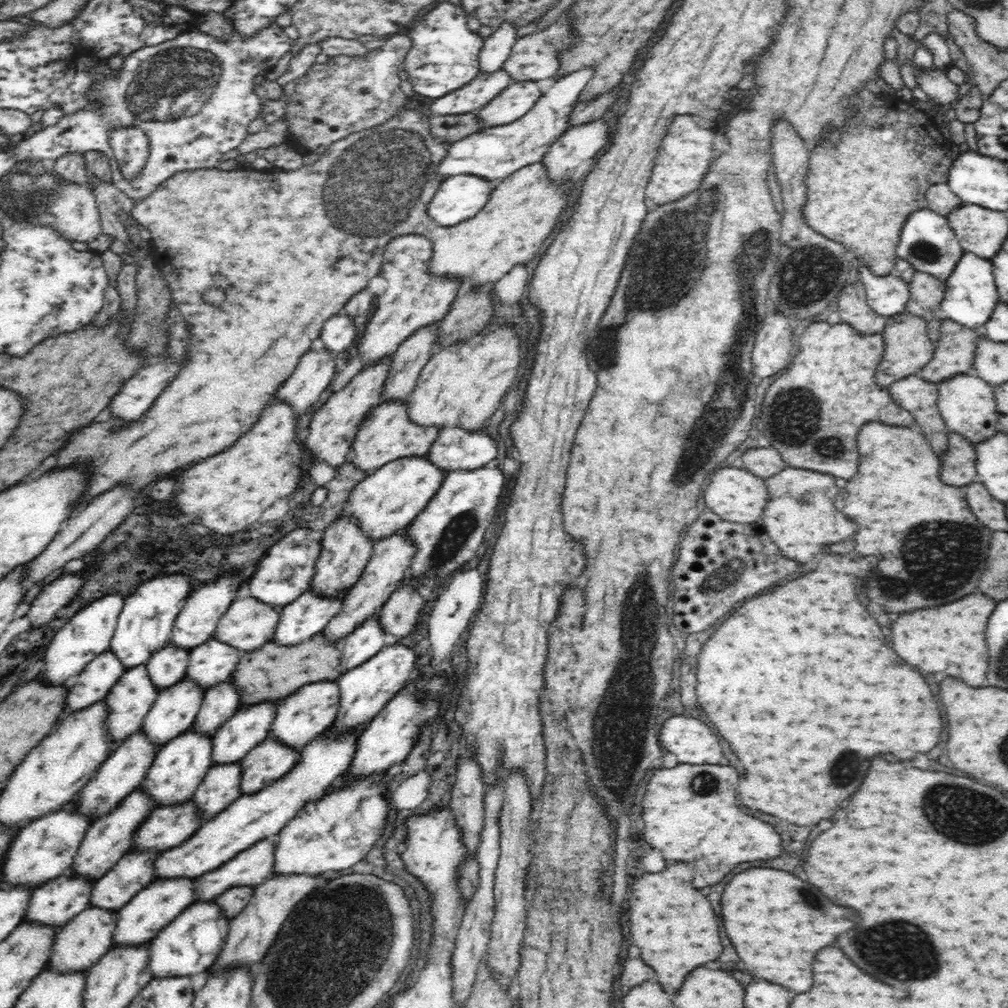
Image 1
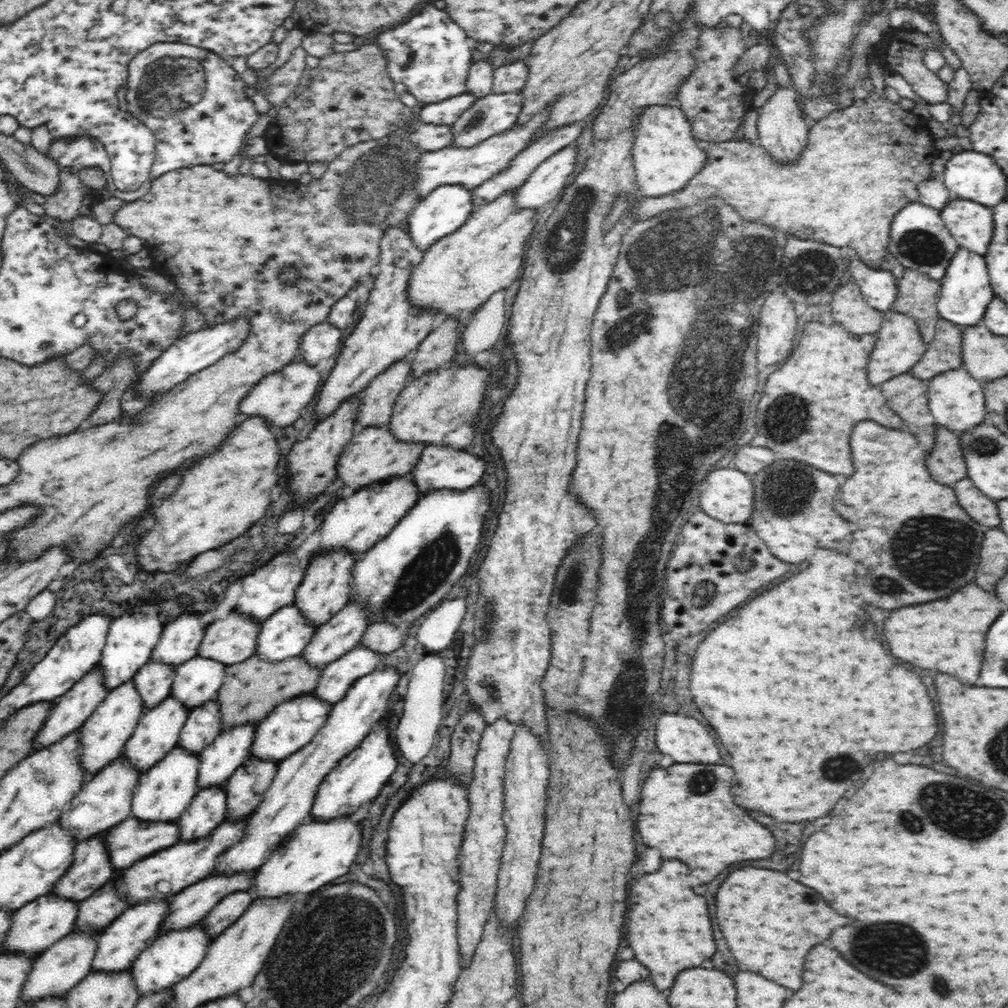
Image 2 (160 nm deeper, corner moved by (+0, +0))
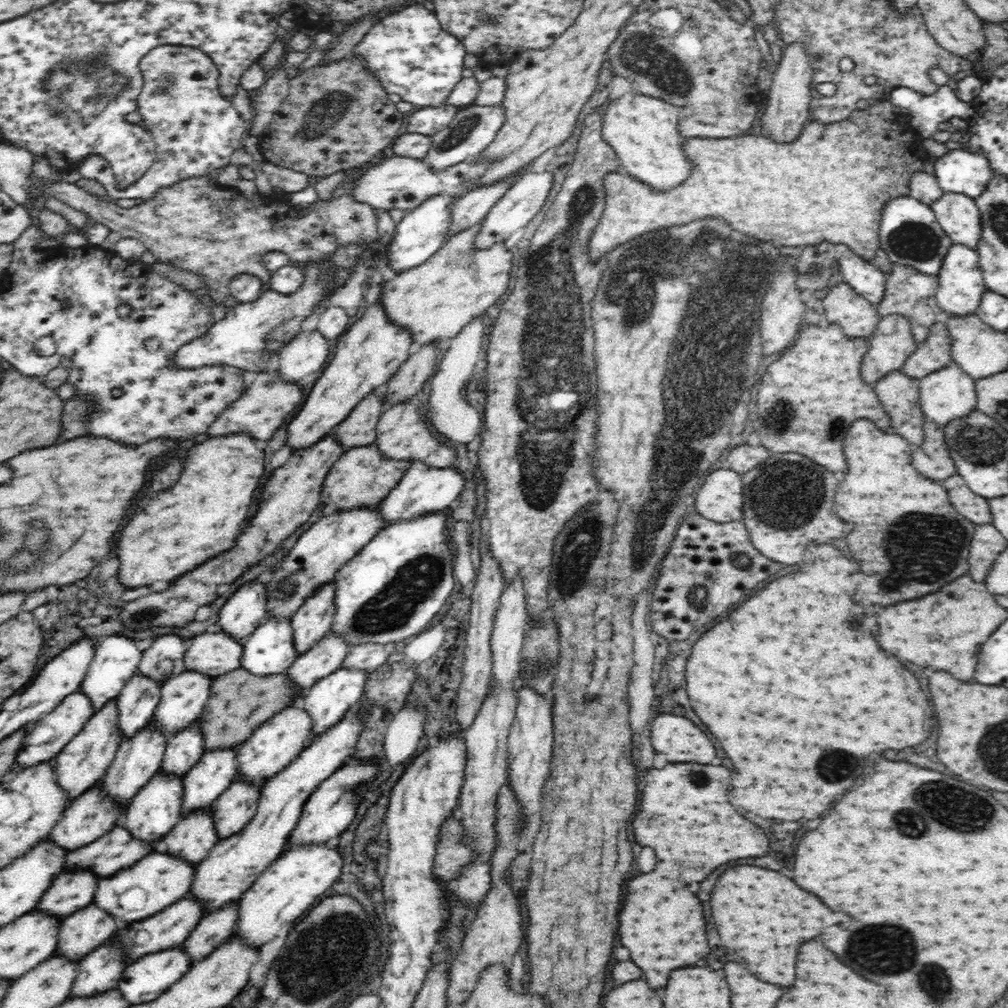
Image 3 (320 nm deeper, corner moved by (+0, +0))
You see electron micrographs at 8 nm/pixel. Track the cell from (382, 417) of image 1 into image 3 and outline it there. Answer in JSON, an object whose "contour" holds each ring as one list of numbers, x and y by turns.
{"contour":[[375,443,368,444,368,446,354,446,354,448,344,451,344,454,332,465,330,472,326,475,320,507,325,512,334,512,379,506,400,482,402,475,411,464,412,460,384,458]]}

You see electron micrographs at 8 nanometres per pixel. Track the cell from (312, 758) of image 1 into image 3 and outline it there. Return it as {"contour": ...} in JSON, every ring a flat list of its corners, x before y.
{"contour":[[159,848,139,859,134,866,100,879,93,902,108,914,112,914,119,923,133,923,148,918,189,895,195,874,196,864,179,856,162,854]]}

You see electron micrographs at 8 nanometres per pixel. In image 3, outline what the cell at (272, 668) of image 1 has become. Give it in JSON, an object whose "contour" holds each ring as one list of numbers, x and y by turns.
{"contour":[[241,666,216,677,210,685,210,698,199,716,204,750,222,750,241,745,274,714,290,706,295,690,287,673,256,676]]}

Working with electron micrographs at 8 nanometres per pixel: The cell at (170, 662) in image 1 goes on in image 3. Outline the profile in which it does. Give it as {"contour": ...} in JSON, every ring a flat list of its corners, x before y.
{"contour":[[137,673,117,696,118,728,124,739,132,738,151,720,160,702,162,682]]}

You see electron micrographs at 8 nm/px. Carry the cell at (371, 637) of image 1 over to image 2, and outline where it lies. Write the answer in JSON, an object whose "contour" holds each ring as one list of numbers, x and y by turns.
{"contour":[[358,644,356,648,321,669,321,677,312,693,328,704,340,702,358,678,381,666,381,656,379,652]]}

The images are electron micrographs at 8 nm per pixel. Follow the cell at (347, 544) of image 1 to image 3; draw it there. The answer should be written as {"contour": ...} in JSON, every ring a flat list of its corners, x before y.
{"contour":[[327,582,308,596,291,616,294,646,299,656,312,650,330,631,336,614,335,595,336,582]]}

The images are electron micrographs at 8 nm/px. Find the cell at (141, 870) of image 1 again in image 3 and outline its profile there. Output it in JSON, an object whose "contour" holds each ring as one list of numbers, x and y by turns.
{"contour":[[92,902,62,920,55,953,71,961,81,961,108,941,119,927,119,921,112,914]]}

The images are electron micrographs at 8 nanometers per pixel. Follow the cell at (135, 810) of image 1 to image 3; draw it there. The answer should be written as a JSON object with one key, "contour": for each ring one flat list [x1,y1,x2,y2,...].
{"contour":[[78,870,78,872,64,872,58,880,52,882,38,901,37,910,42,914,49,914,64,919,76,910,84,908,93,902,96,886,101,878,91,870]]}

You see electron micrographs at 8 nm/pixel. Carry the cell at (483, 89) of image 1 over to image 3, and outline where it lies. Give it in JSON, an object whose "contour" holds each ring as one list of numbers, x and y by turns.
{"contour":[[446,104,440,107,419,108,412,116,408,116,406,131,432,136,452,123,459,111,460,108]]}

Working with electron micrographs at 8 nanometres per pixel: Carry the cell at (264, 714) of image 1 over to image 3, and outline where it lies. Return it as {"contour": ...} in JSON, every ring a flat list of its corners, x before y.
{"contour":[[222,748,222,750,208,750,199,758,198,762,188,770,182,777,183,779,183,796,181,802,181,818,192,814,194,810,208,808,216,801,220,794,230,786,232,780,238,774,238,763,236,760,237,749]]}

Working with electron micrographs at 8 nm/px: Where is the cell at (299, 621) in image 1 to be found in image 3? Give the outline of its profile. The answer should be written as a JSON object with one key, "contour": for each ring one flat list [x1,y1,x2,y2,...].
{"contour":[[270,616,242,642,241,667,256,676,284,674,298,658,290,618]]}

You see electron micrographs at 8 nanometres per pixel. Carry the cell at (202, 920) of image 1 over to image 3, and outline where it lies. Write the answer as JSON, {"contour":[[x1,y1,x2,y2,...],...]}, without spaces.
{"contour":[[183,945,170,948,170,950,162,950,162,952,150,952,128,964,117,988,130,1005,153,1002,170,986,178,982,190,970,192,964,191,958,183,951]]}

